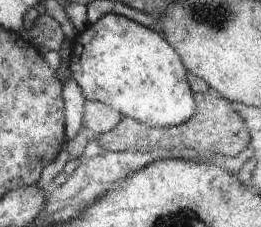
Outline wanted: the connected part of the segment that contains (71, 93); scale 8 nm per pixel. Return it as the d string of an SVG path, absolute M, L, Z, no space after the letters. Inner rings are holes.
M73 76L63 85L63 98L67 102L67 135L69 140L85 128L88 98L79 81Z

